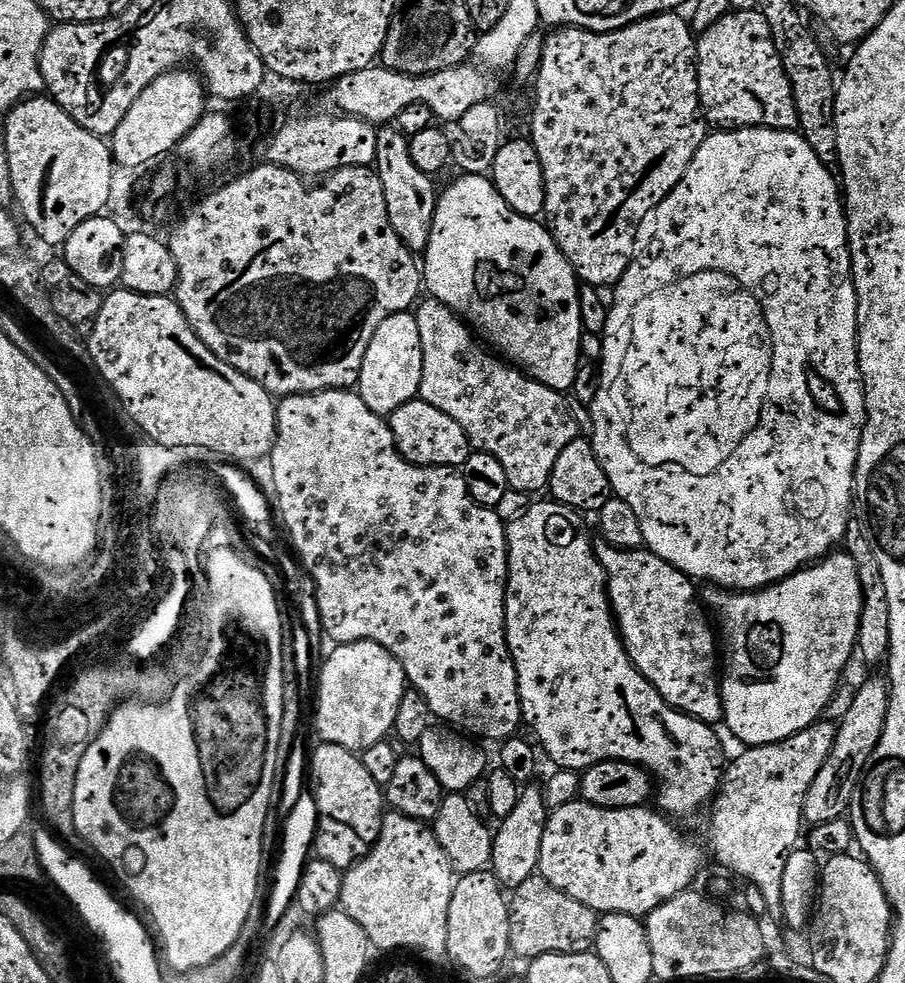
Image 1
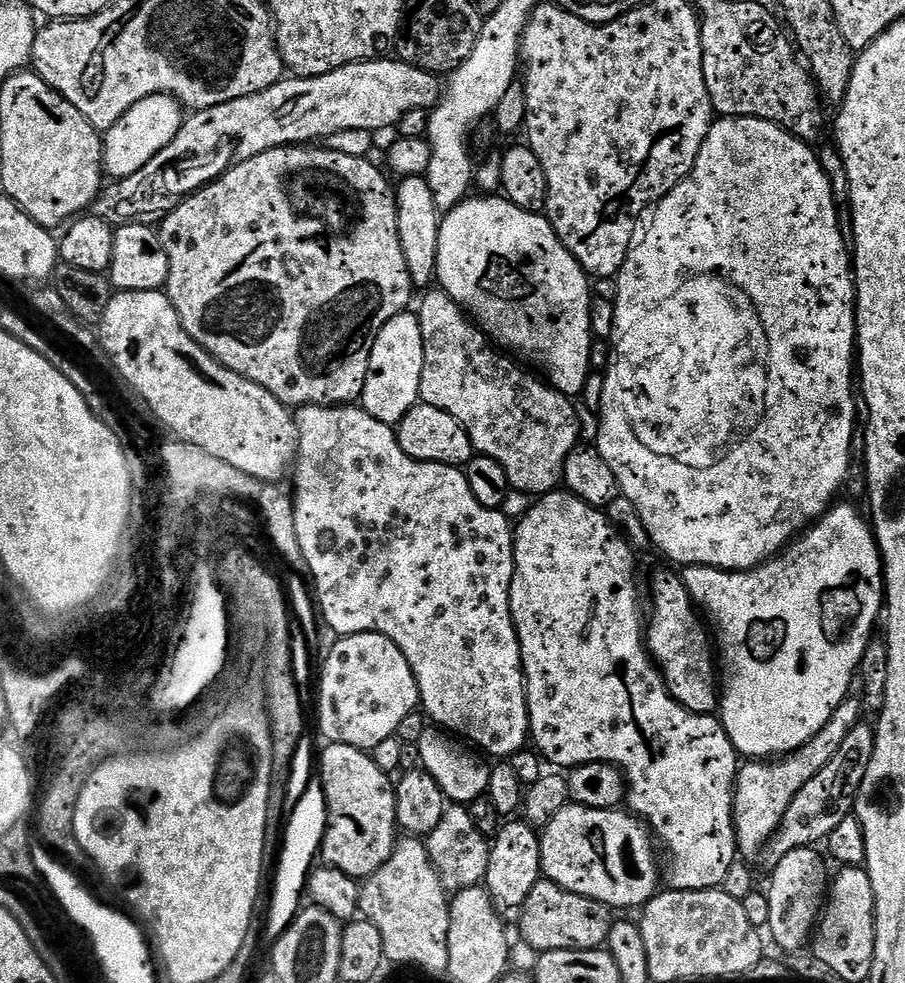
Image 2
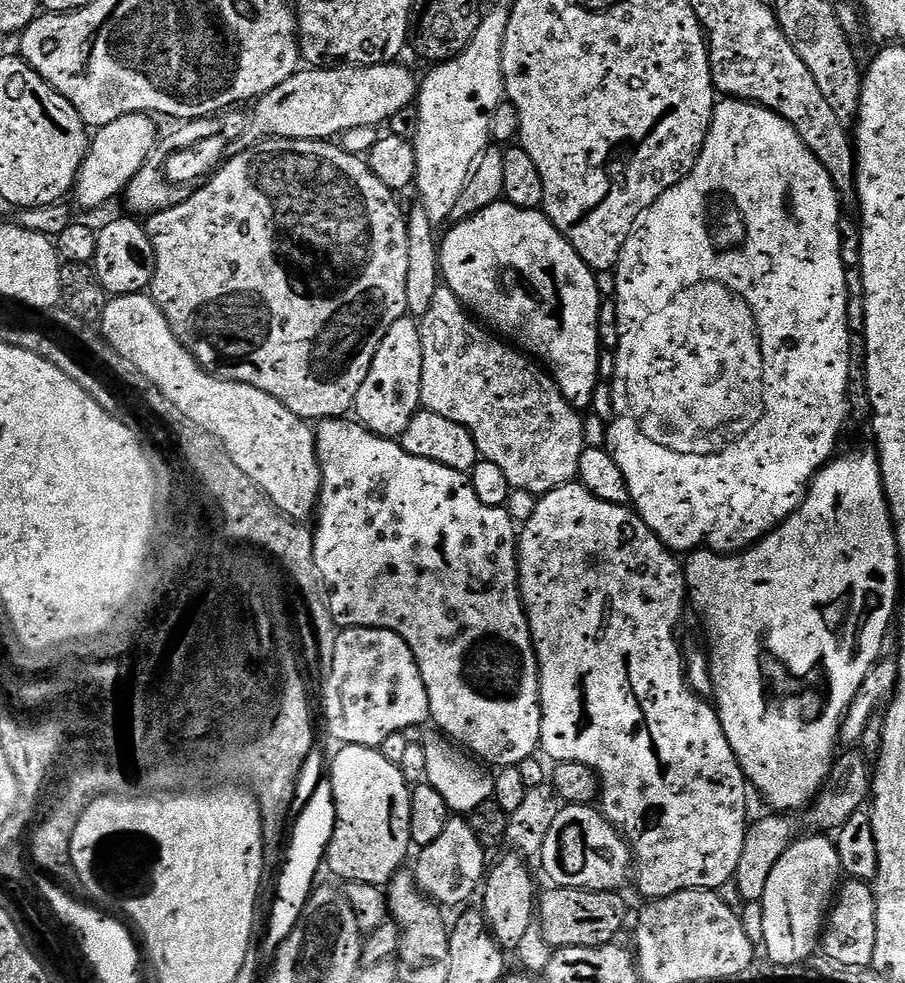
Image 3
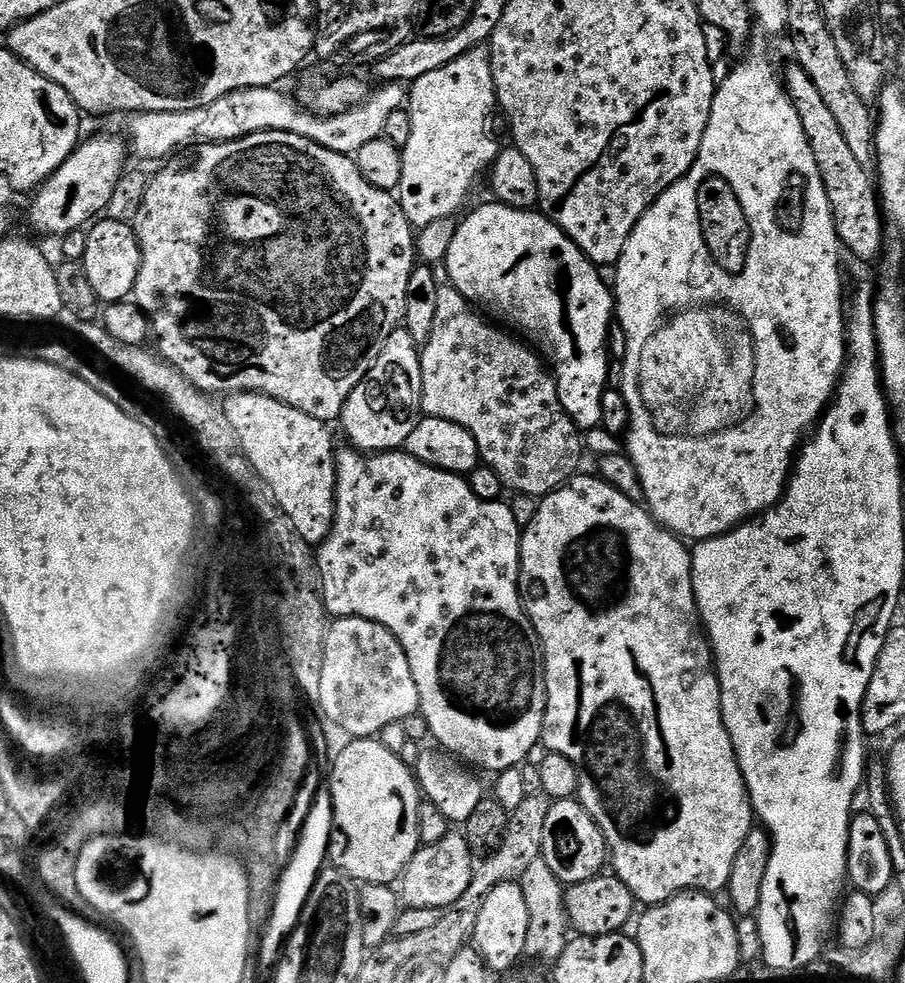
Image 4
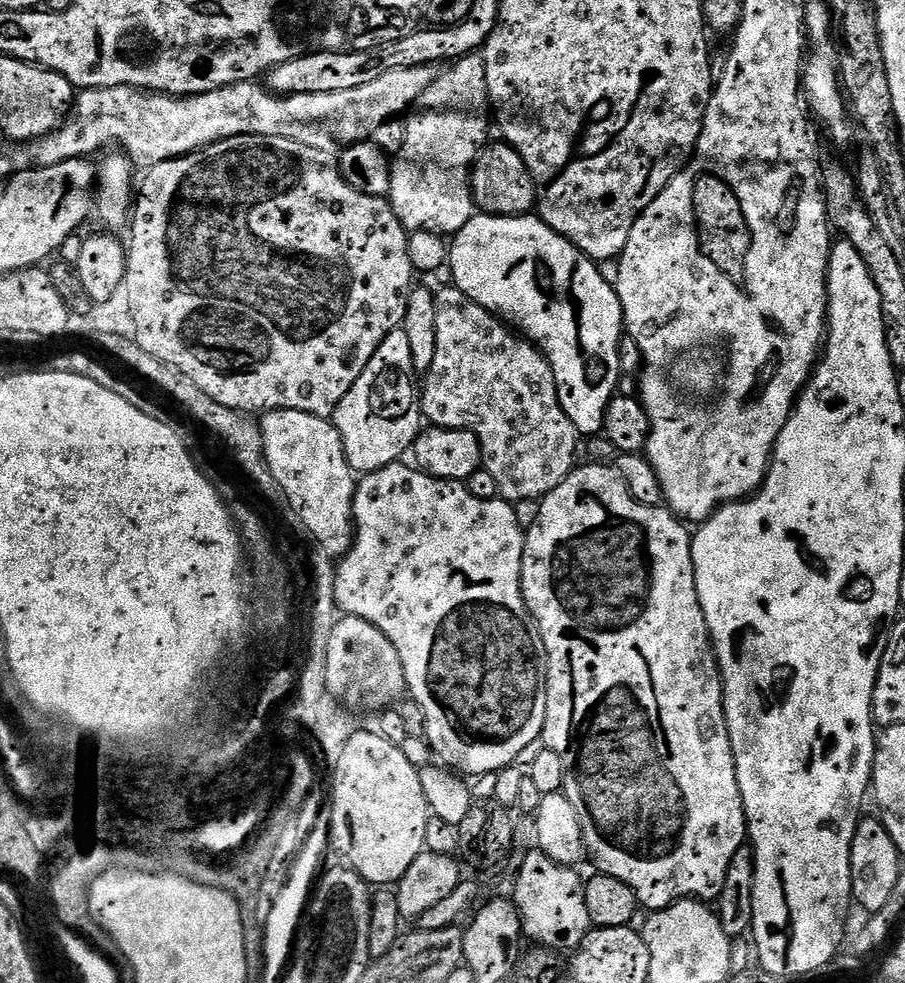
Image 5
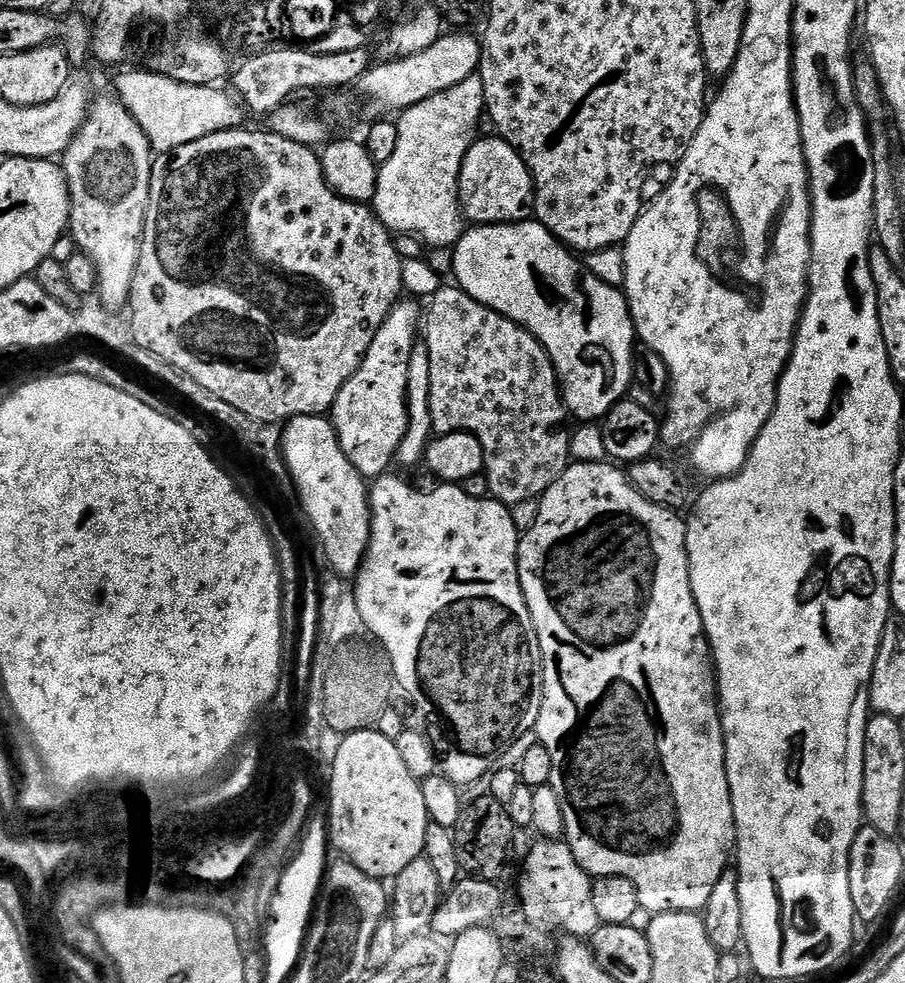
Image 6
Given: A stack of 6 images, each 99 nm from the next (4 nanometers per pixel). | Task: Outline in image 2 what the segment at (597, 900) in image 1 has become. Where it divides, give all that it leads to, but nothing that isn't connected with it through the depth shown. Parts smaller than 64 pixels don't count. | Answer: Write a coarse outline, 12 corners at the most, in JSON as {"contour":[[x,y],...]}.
{"contour":[[569,802],[540,871],[607,908],[662,884],[649,829]]}

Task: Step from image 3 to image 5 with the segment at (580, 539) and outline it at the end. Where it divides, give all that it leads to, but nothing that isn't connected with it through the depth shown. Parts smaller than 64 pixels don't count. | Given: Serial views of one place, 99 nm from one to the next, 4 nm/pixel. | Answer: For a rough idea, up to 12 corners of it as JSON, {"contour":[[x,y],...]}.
{"contour":[[614,466],[526,529],[595,871],[717,899],[748,823],[689,525]]}

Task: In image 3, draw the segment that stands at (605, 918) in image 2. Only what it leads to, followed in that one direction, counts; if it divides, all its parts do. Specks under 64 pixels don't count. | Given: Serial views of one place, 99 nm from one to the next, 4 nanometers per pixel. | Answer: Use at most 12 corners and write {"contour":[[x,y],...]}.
{"contour":[[549,887],[538,925],[552,950],[623,933],[619,891]]}

